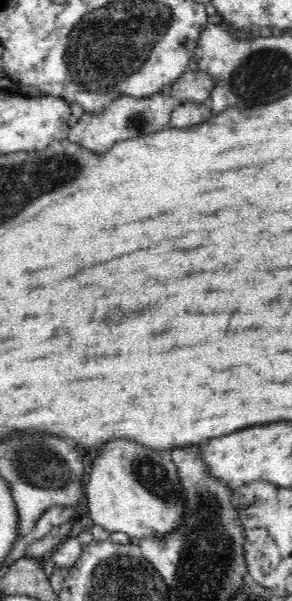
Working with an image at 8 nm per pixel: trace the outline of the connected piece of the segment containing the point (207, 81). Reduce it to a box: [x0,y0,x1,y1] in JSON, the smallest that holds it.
[168,69,216,103]

